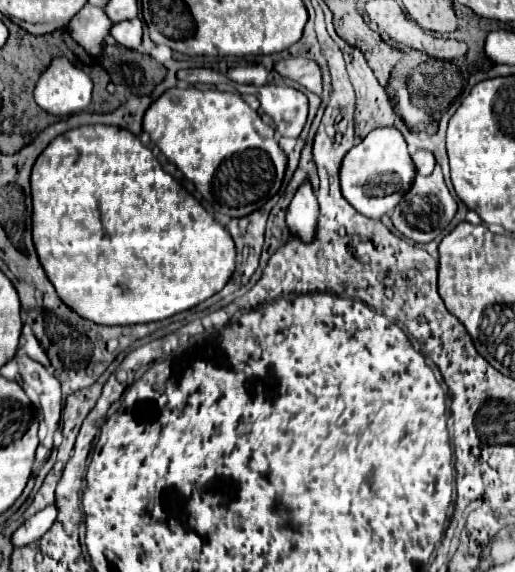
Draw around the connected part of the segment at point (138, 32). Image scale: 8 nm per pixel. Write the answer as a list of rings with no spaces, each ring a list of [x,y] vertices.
[[[135,18],[135,20],[125,20],[119,24],[113,24],[111,28],[111,36],[129,48],[139,48],[141,46],[141,38],[143,38],[143,24]]]

